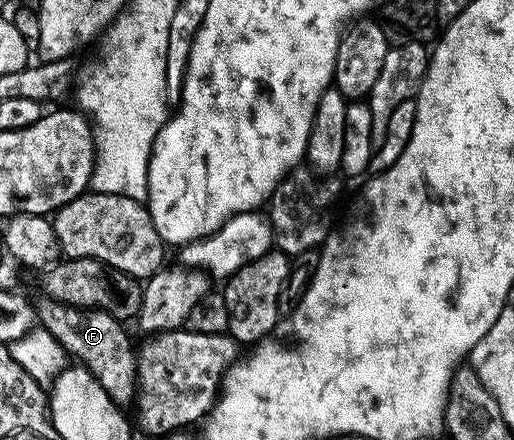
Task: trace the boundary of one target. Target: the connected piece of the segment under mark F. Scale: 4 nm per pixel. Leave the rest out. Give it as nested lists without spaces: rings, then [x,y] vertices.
[[[45,300],[45,303],[39,306],[39,322],[44,329],[51,332],[51,336],[55,336],[55,340],[59,340],[59,344],[65,349],[66,354],[76,359],[80,365],[89,367],[89,370],[100,380],[102,388],[113,397],[114,402],[126,404],[125,402],[132,403],[136,399],[137,365],[132,357],[117,358],[125,346],[125,330],[121,327],[124,325],[119,319],[102,310],[74,308],[66,306],[63,302]]]

